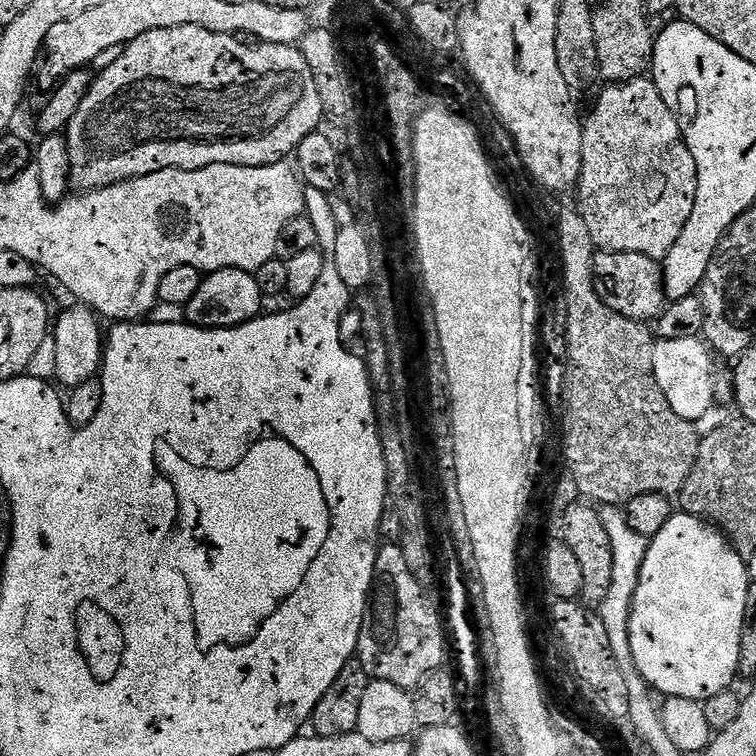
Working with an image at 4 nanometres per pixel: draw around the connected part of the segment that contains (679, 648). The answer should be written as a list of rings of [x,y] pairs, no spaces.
[[[680,510],[672,515],[670,522],[666,522],[666,526],[662,526],[662,530],[658,530],[656,536],[651,537],[648,553],[642,562],[636,593],[632,599],[630,650],[634,666],[640,671],[642,678],[653,693],[660,695],[661,692],[661,697],[664,698],[673,696],[674,698],[690,698],[703,702],[714,698],[714,694],[722,694],[733,687],[732,679],[737,679],[738,676],[738,646],[742,638],[742,622],[746,614],[746,594],[749,587],[747,563],[735,552],[732,545],[728,543],[727,537],[716,525]]]

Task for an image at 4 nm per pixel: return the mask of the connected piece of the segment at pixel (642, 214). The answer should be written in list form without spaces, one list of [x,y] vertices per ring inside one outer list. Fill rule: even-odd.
[[[637,78],[635,80],[625,80],[623,82],[612,82],[599,89],[600,97],[596,100],[596,105],[592,108],[592,113],[586,116],[583,121],[582,130],[582,170],[580,171],[580,182],[578,193],[580,192],[580,204],[578,210],[582,218],[586,218],[586,227],[590,230],[590,238],[594,238],[597,249],[602,252],[625,252],[626,254],[646,254],[646,258],[654,258],[663,261],[670,254],[670,246],[678,242],[682,234],[682,226],[690,222],[690,214],[694,210],[694,198],[698,194],[698,170],[694,166],[694,154],[684,141],[684,135],[680,129],[678,118],[666,106],[658,86],[650,78]]]

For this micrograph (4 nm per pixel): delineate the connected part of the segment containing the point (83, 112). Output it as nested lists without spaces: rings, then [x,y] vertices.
[[[178,26],[170,30],[150,30],[142,34],[142,38],[134,38],[134,42],[124,45],[118,62],[114,62],[114,66],[106,66],[106,70],[98,73],[93,79],[86,98],[82,98],[82,106],[78,106],[74,118],[70,118],[66,129],[66,139],[70,150],[71,187],[81,193],[94,192],[98,188],[114,186],[127,180],[142,178],[146,174],[154,174],[158,170],[171,168],[198,170],[215,164],[261,168],[267,164],[279,164],[287,161],[295,153],[302,138],[317,131],[324,119],[322,94],[318,90],[318,82],[314,82],[310,62],[306,62],[299,47],[291,44],[261,44],[259,42],[251,44],[235,36],[202,30],[202,26]]]

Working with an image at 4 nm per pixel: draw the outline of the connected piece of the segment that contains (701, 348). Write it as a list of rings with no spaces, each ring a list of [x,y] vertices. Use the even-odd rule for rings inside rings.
[[[700,338],[657,339],[654,350],[654,378],[666,394],[666,402],[670,402],[670,410],[678,414],[678,418],[696,421],[706,410],[717,403],[716,382],[718,373],[712,365],[714,359],[707,343]]]

